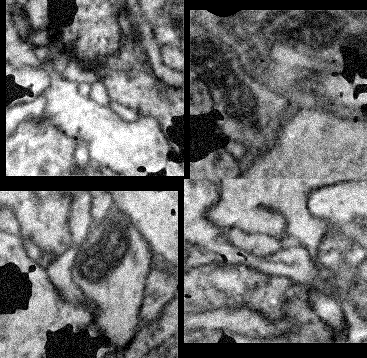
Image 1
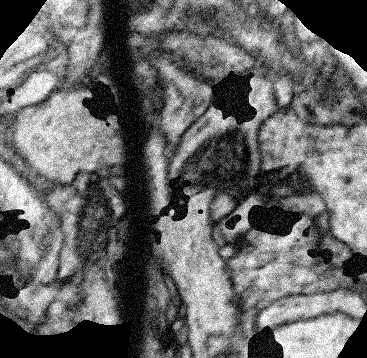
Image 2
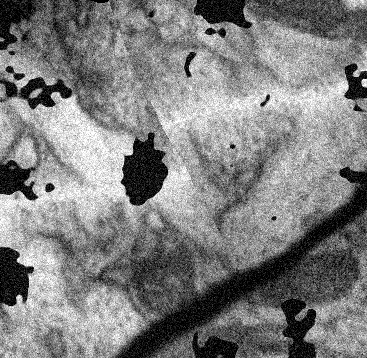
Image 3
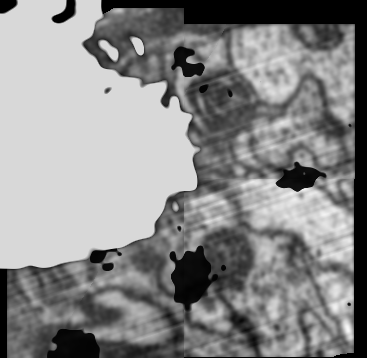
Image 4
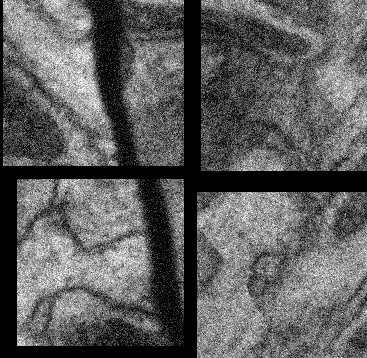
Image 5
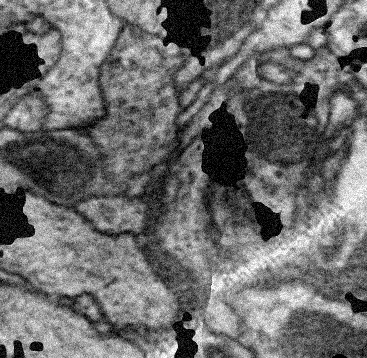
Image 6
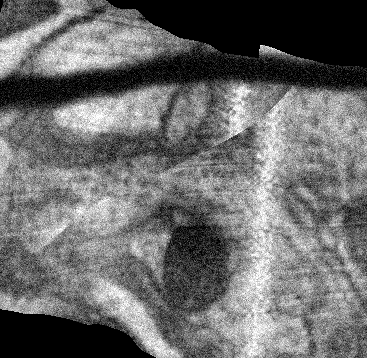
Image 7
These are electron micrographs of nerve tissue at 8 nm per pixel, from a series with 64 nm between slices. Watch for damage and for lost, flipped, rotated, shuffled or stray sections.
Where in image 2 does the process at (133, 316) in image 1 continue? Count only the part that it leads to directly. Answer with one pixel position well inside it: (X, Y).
(221, 141)

